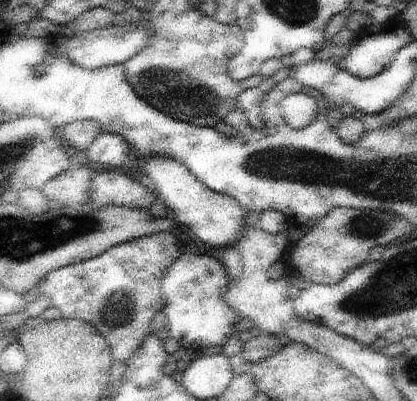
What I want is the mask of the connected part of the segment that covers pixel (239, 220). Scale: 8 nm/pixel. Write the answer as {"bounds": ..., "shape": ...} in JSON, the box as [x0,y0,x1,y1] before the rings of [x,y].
{"bounds":[137,155,248,251],"shape":[[[155,155],[155,157],[137,156],[137,161],[139,167],[147,173],[146,182],[158,193],[160,201],[167,209],[171,209],[177,215],[177,219],[185,227],[189,227],[203,243],[207,243],[217,251],[237,245],[239,237],[243,235],[241,229],[245,229],[245,219],[248,215],[246,207],[241,207],[239,201],[208,189],[177,159]]]}

